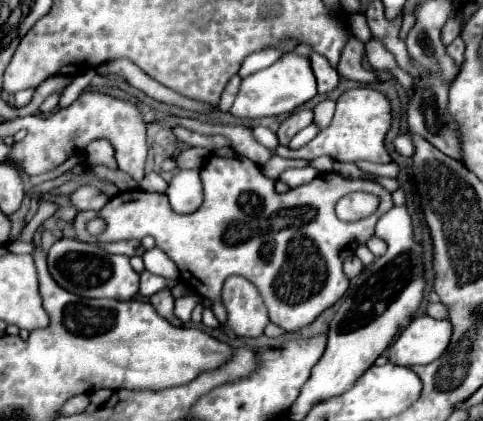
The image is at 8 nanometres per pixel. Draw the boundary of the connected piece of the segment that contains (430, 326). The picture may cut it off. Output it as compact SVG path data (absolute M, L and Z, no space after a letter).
M428 315L414 317L396 337L390 347L390 361L396 365L428 365L436 361L448 347L452 337L452 325L444 319L432 319Z

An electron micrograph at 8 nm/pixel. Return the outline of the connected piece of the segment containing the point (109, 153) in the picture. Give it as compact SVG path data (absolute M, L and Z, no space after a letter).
M100 139L91 142L86 148L87 161L91 164L101 164L110 169L118 169L113 146L108 140Z

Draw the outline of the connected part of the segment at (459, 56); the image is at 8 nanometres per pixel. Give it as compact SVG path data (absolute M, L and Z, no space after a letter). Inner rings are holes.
M458 37L458 39L446 49L446 53L454 59L456 65L462 65L462 61L464 61L464 41Z

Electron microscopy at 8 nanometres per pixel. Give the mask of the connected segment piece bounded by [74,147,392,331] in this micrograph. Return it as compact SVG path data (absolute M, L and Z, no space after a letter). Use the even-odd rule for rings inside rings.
M222 147L212 153L212 159L202 167L202 183L204 183L204 205L190 215L180 215L170 209L170 203L164 193L148 193L142 189L130 189L120 191L112 197L112 201L100 209L100 211L80 211L74 219L76 237L80 241L124 241L124 239L144 239L146 235L152 235L156 239L156 247L160 247L180 269L180 279L186 287L198 289L198 293L208 299L212 305L216 319L220 323L226 321L228 313L222 305L222 285L232 275L242 275L250 283L254 283L268 307L270 321L284 331L298 331L304 325L310 325L324 309L332 307L348 289L348 279L342 271L342 251L348 249L354 243L366 243L372 233L374 225L380 215L384 215L388 209L392 209L392 197L390 193L372 181L364 179L346 179L336 173L322 173L314 181L294 187L288 191L288 197L278 195L274 191L274 181L264 177L256 163L252 163L246 157L236 155L230 147ZM364 191L372 193L380 199L380 205L376 213L372 213L366 219L360 221L340 221L334 215L334 205L340 197ZM90 219L104 219L106 229L100 235L90 235L86 231L86 223Z

